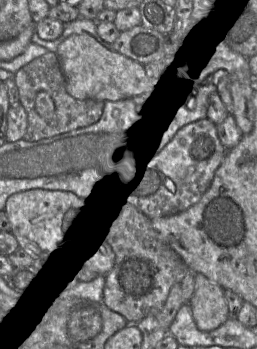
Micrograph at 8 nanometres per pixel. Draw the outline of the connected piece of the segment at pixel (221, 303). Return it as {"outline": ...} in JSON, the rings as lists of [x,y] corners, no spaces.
{"outline":[[[195,273],[194,293],[188,304],[198,329],[214,330],[230,317],[224,291],[222,286],[203,274]]]}

